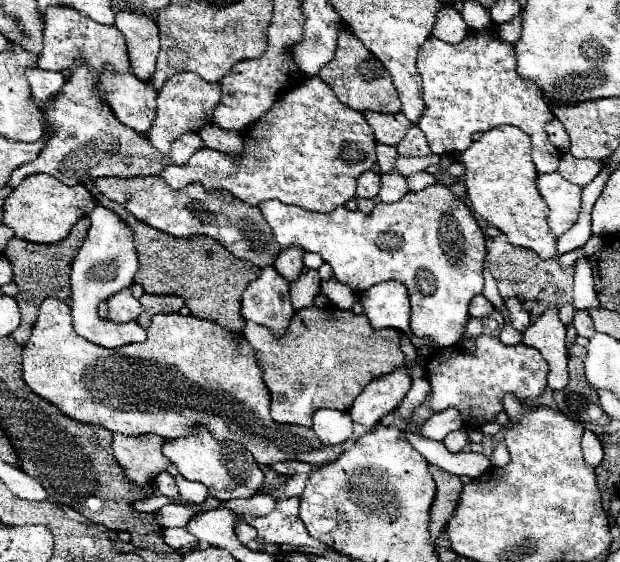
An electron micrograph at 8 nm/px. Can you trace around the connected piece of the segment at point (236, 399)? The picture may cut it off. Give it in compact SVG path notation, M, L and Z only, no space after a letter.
M48 297L46 301L42 301L32 337L24 345L22 353L24 381L36 395L56 405L74 421L102 425L108 431L118 433L114 435L112 449L120 467L124 469L124 475L136 487L148 487L150 483L154 483L154 477L168 467L168 459L162 455L164 439L188 435L194 425L208 427L208 431L220 441L230 439L242 443L260 465L274 465L288 459L306 461L312 465L334 461L344 451L344 445L324 447L310 427L282 425L270 417L270 391L262 379L260 369L262 367L258 365L256 351L252 349L252 345L248 345L244 335L232 333L230 329L220 327L214 321L198 319L192 315L184 317L180 313L154 315L148 327L148 339L144 343L130 343L120 349L94 345L74 333L70 307L56 297Z

